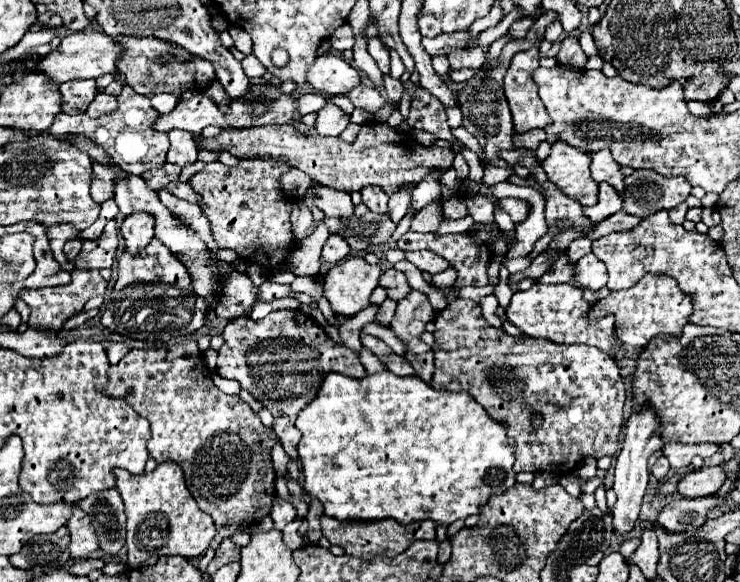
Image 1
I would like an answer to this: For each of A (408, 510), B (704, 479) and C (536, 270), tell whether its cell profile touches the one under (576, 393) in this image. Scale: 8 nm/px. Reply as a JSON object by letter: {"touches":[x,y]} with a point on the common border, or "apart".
{"A":{"touches":[488,414]},"B":"apart","C":"apart"}

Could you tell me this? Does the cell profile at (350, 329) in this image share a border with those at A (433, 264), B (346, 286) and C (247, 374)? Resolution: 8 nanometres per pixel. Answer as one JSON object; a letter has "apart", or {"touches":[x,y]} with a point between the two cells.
{"A":"apart","B":{"touches":[353,314]},"C":{"touches":[351,349]}}

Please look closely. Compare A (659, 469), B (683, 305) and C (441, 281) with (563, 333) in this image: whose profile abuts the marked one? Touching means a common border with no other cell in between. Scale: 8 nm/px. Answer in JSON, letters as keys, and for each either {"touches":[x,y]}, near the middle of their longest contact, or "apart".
{"A":"apart","B":{"touches":[601,318]},"C":"apart"}

